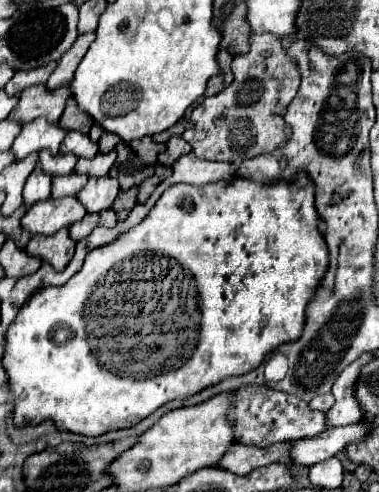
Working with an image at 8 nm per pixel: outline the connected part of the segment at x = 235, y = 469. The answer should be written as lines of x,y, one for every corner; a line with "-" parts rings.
236,443
228,447
228,451
222,455
216,467
232,471
236,475
248,475
250,471
276,461
290,465
288,451
290,451
290,443
274,443
268,447
248,447
248,445

